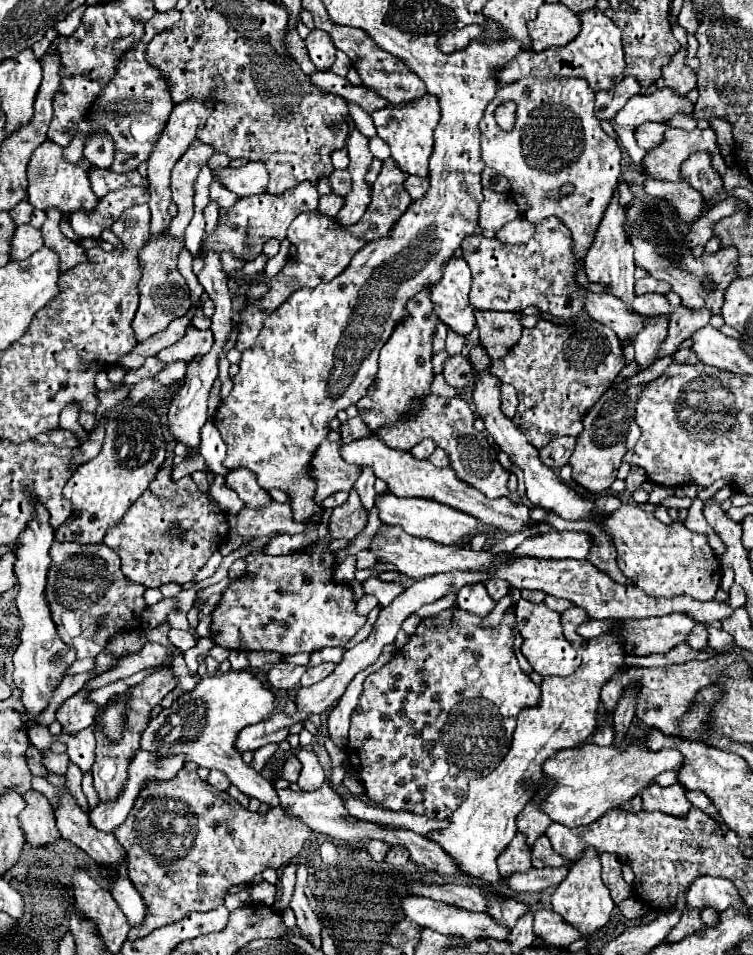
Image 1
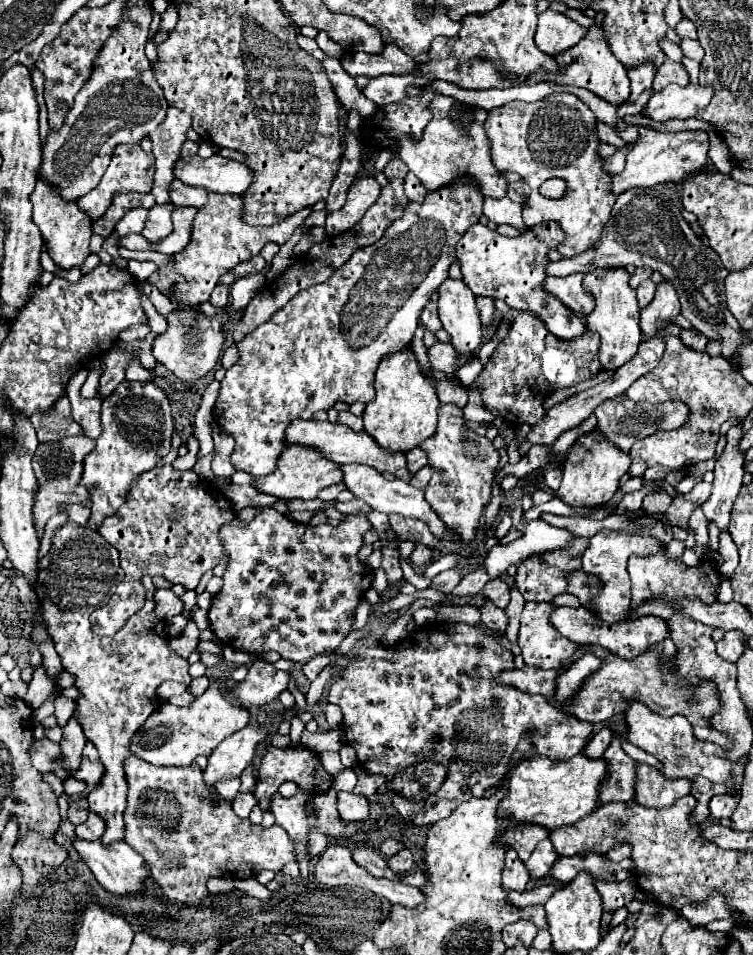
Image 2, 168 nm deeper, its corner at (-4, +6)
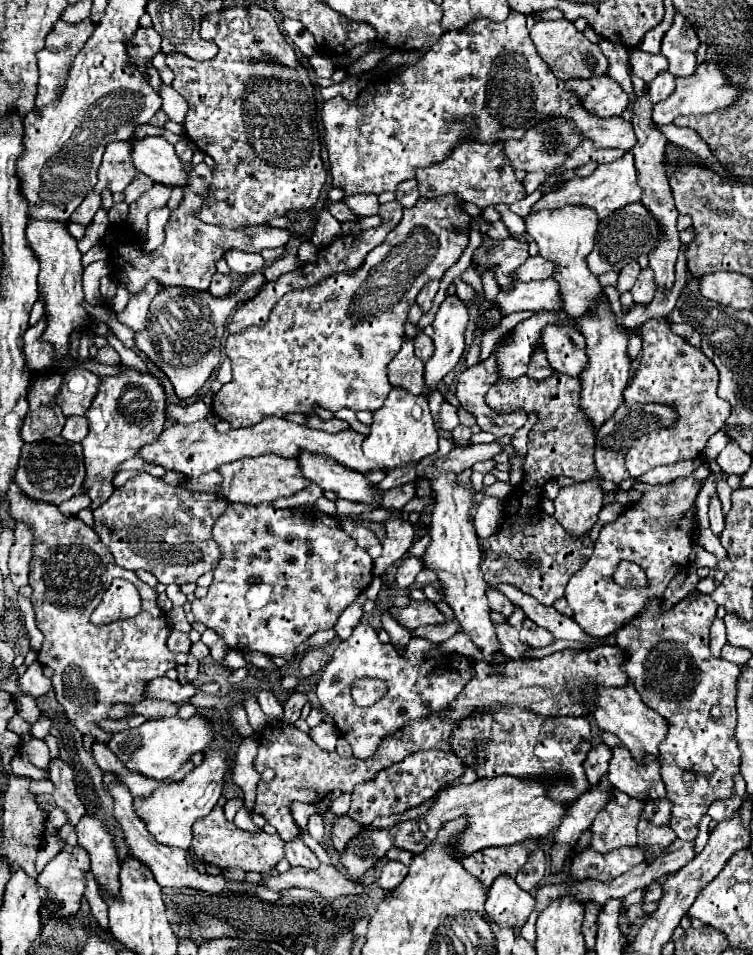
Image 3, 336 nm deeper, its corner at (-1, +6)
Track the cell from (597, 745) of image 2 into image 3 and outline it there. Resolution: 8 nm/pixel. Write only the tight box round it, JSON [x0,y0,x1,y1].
[584,743,612,787]

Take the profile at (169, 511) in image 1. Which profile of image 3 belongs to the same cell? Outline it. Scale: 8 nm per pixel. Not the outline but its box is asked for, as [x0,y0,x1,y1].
[94,473,228,585]

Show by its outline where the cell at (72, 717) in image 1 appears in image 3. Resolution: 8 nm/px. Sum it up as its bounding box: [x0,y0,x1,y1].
[50,759,86,827]

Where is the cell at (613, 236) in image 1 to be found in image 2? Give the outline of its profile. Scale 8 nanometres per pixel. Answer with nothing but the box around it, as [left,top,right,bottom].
[583,267,641,369]

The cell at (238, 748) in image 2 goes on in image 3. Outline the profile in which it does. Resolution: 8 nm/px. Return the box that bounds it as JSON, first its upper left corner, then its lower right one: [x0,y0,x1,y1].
[134,749,228,851]

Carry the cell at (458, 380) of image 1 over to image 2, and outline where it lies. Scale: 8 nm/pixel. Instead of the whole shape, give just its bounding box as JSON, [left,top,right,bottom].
[429,343,461,375]

